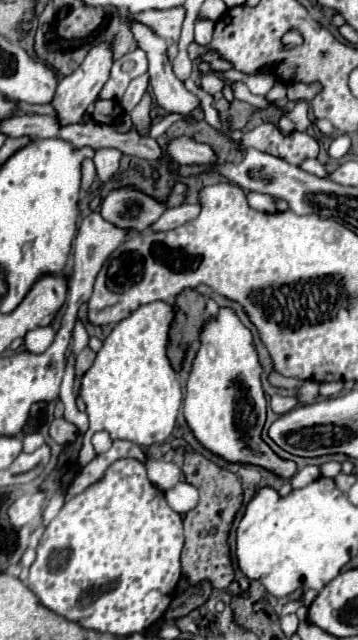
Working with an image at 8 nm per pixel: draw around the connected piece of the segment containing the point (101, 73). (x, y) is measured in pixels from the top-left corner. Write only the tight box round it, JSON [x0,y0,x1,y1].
[52,44,112,126]

